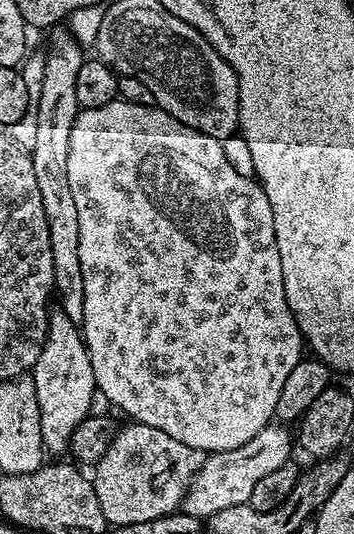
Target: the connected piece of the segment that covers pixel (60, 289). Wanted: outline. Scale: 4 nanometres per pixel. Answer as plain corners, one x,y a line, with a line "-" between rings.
53,32
52,46
44,57
44,74
42,75
42,91
34,102
34,117
36,122
32,125
32,145
30,152
34,163
34,180
38,182
38,191
42,195
42,211
46,211
46,219
50,227
50,255
54,255
54,275
56,276
55,296
60,297
59,308
77,323
83,322
82,315
84,301
86,300
82,288
82,263
78,260
78,211
74,204
74,195
70,192
70,182
66,171
66,158
70,155
70,131
74,129
74,119
80,113
78,103
78,67
86,59
85,52
69,32

